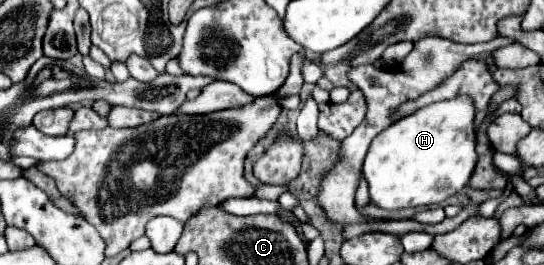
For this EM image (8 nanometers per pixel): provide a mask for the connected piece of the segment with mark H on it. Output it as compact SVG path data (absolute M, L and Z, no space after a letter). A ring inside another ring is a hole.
M455 98L419 108L377 134L363 164L371 202L383 210L417 208L439 204L465 188L477 162L473 118L473 102Z

